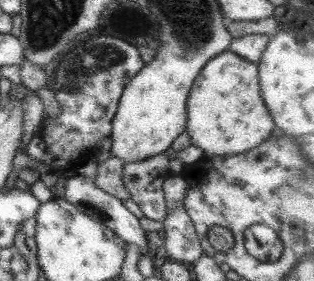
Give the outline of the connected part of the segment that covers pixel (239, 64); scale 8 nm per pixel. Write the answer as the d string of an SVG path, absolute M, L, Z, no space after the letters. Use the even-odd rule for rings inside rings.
M226 50L209 59L195 77L187 96L187 119L184 131L189 135L190 144L201 149L202 157L232 156L249 151L263 143L273 131L271 117L261 101L257 72L256 63L245 61L235 53Z

